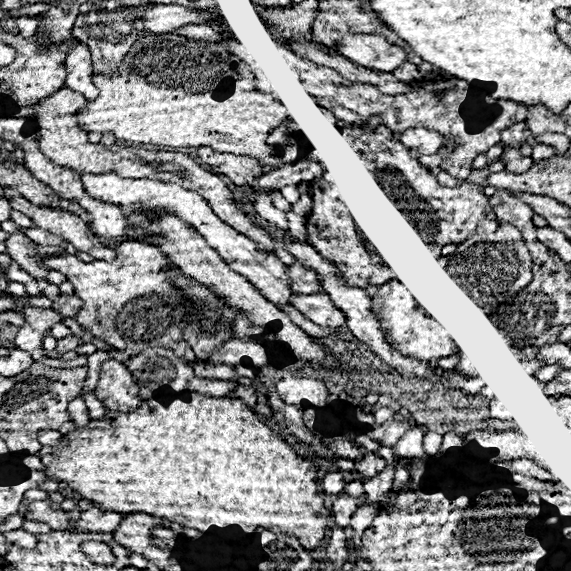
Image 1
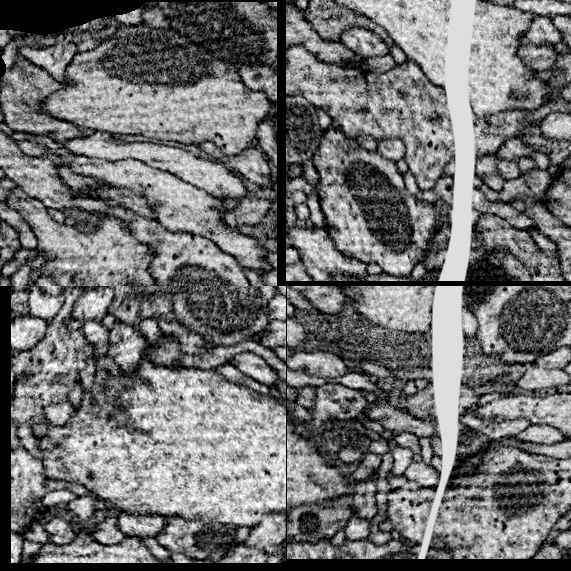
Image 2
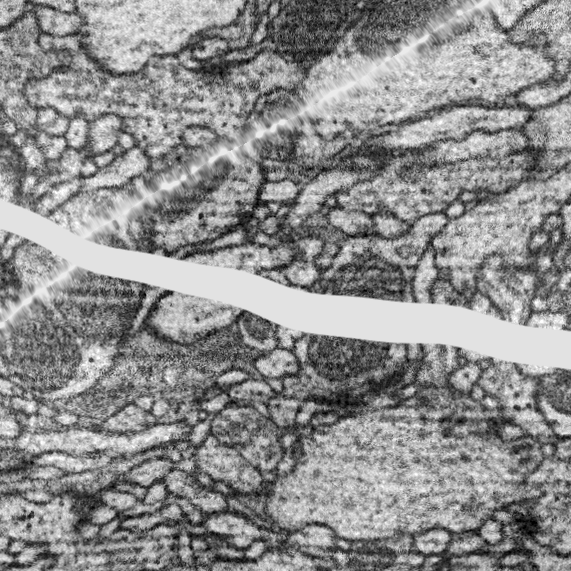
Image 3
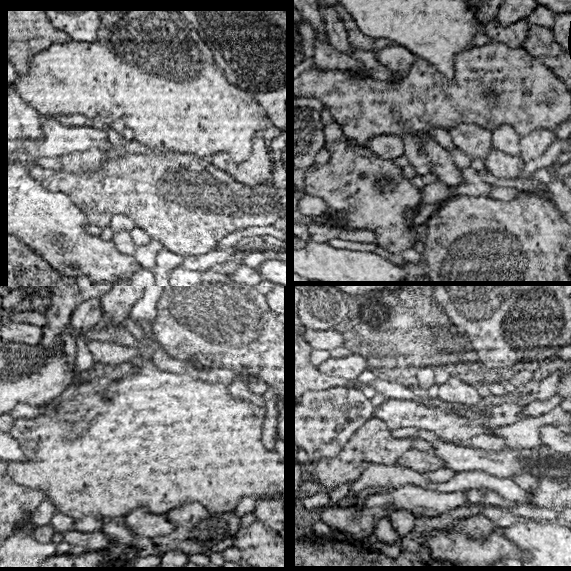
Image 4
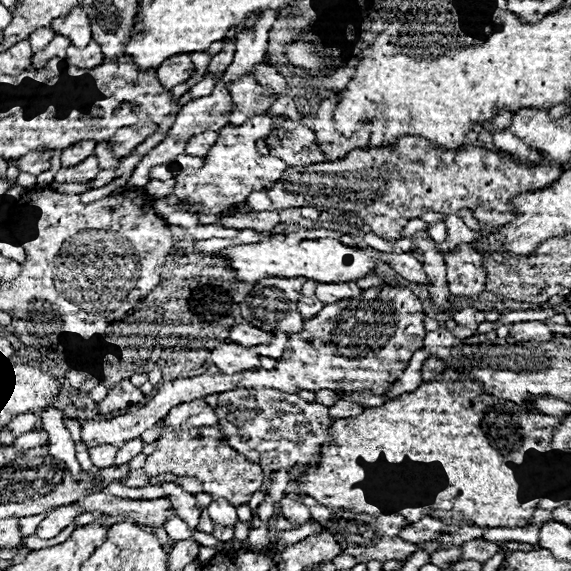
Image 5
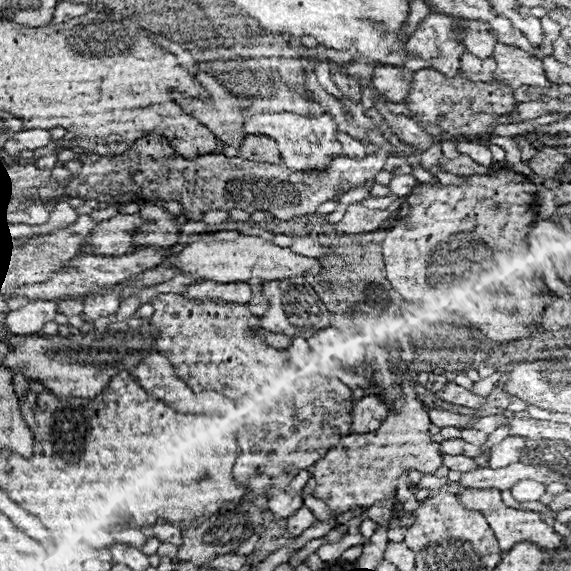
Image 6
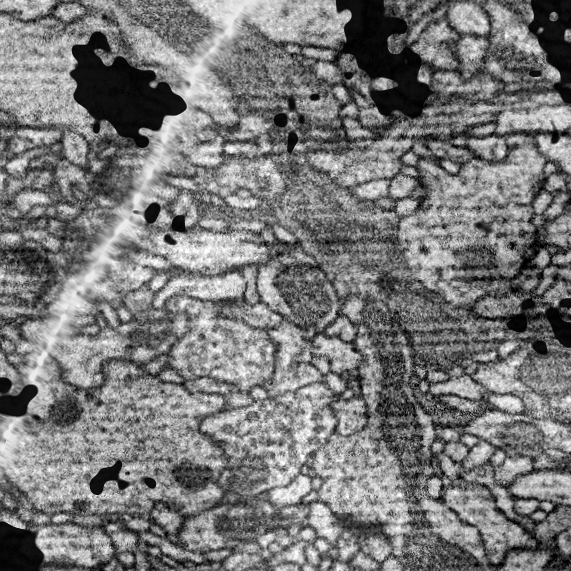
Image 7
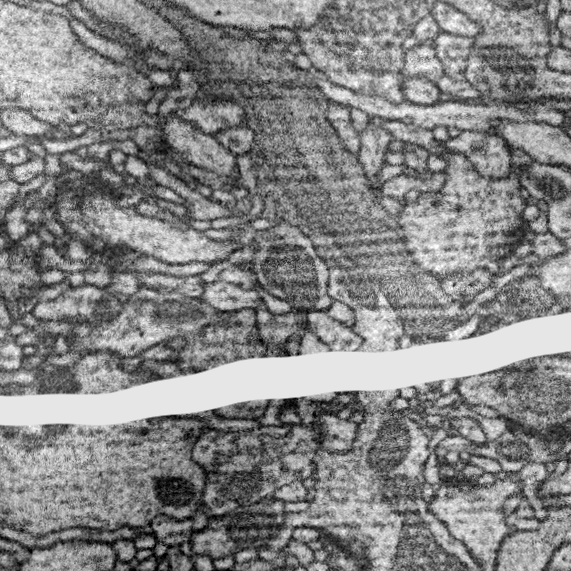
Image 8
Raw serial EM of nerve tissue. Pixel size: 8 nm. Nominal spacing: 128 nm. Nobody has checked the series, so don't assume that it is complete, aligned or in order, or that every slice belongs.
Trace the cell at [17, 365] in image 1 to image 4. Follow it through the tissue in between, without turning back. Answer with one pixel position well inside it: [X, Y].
[13, 332]

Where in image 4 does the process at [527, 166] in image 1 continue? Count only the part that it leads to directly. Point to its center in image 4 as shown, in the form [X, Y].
[477, 143]

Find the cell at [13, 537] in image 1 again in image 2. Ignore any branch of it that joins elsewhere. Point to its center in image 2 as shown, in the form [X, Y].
[60, 532]

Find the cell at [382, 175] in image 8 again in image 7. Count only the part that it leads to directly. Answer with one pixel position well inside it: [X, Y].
[378, 189]

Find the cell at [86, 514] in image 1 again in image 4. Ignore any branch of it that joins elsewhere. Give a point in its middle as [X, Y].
[145, 525]

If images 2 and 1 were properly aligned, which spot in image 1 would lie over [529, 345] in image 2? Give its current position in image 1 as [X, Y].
[516, 346]

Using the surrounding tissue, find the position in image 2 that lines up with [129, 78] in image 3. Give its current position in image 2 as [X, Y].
[439, 97]

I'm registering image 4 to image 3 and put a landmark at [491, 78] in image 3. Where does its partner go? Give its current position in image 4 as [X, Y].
[97, 105]

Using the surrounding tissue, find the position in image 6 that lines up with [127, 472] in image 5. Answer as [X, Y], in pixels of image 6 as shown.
[452, 456]

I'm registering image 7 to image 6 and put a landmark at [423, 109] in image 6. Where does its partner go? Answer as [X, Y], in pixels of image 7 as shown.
[436, 99]

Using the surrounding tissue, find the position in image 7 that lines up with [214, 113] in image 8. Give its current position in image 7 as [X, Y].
[219, 120]

